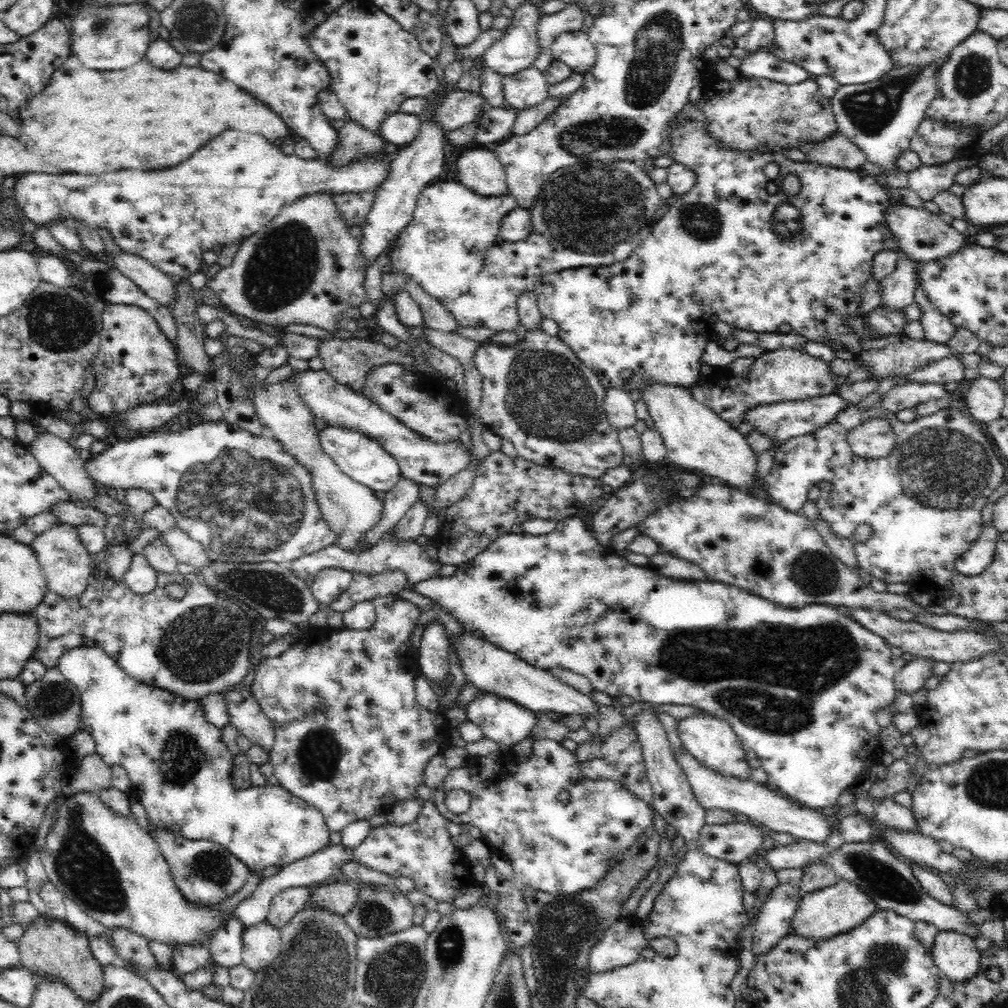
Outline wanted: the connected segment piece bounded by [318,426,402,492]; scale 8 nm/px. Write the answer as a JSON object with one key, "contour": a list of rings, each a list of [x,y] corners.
{"contour":[[[326,426],[320,432],[318,439],[323,453],[330,457],[330,460],[340,469],[340,472],[373,491],[388,492],[402,478],[395,458],[390,456],[378,442],[367,436]]]}

